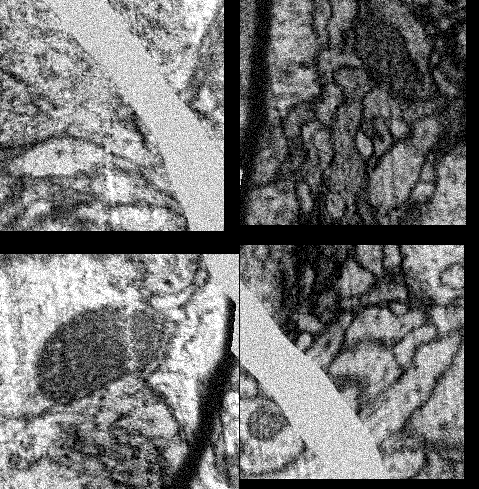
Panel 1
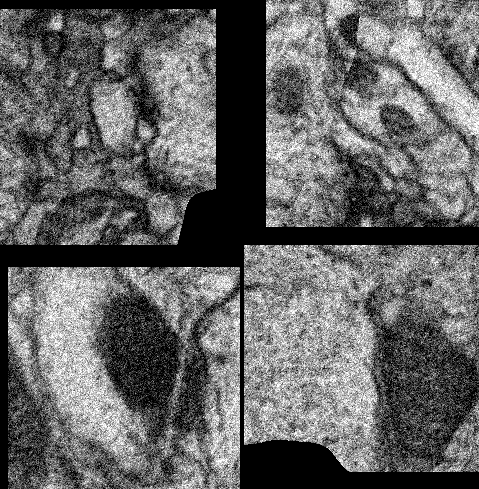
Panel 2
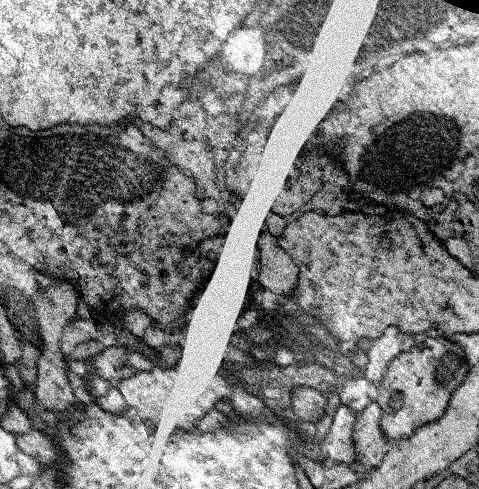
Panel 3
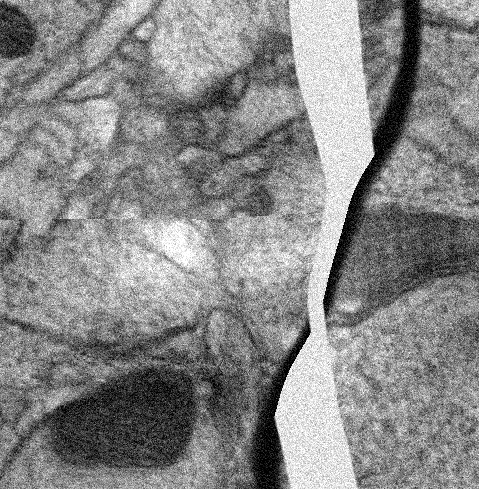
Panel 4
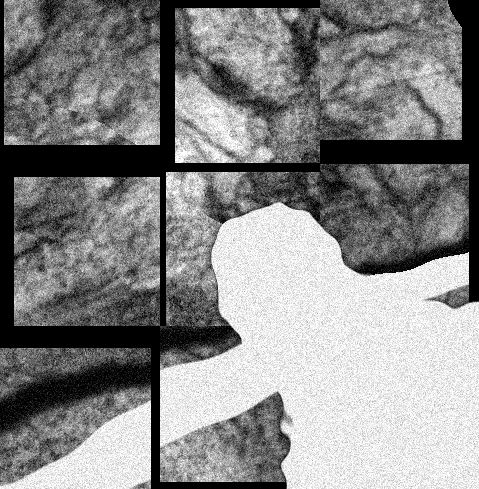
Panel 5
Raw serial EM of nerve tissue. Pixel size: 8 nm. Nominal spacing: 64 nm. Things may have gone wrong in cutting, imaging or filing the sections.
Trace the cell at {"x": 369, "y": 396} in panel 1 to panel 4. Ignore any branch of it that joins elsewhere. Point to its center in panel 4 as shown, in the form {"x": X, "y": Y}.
{"x": 49, "y": 132}

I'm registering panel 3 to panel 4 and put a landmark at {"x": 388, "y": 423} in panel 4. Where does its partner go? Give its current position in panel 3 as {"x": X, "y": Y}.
{"x": 140, "y": 13}

